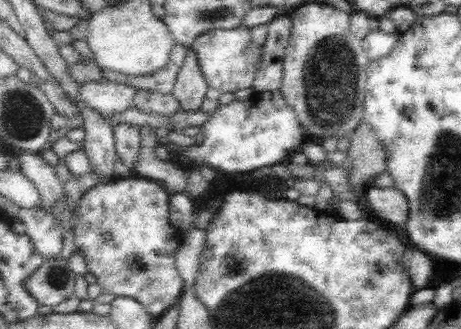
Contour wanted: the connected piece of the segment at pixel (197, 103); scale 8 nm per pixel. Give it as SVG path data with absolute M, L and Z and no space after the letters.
M191 50L177 73L171 95L177 100L179 111L200 112L206 102L207 83L200 74L195 53Z

